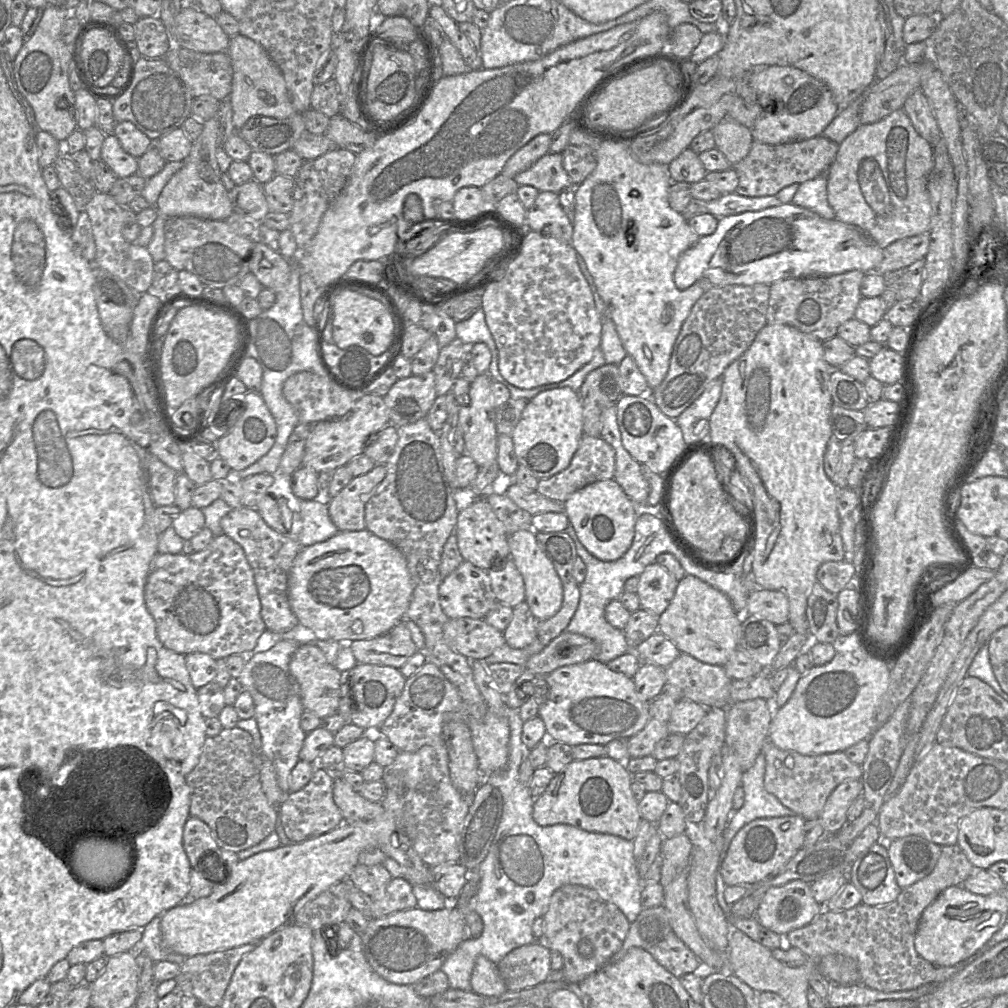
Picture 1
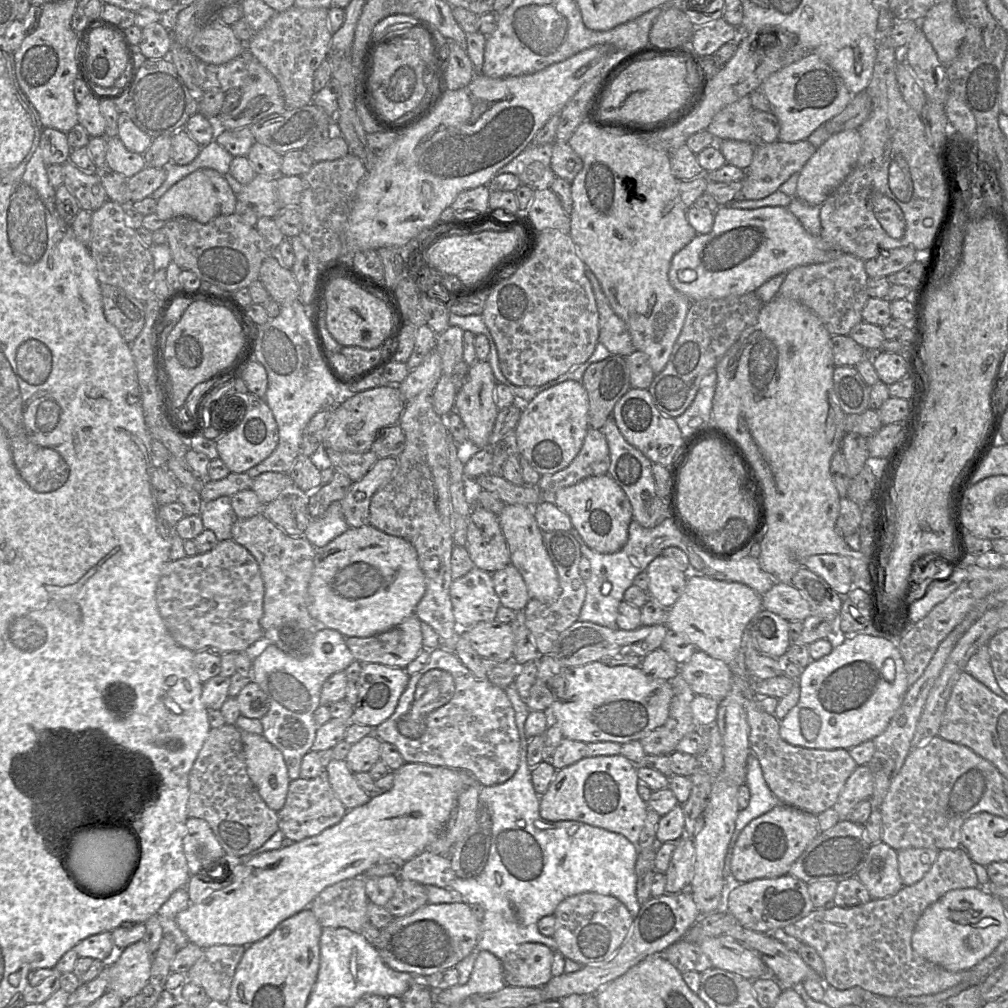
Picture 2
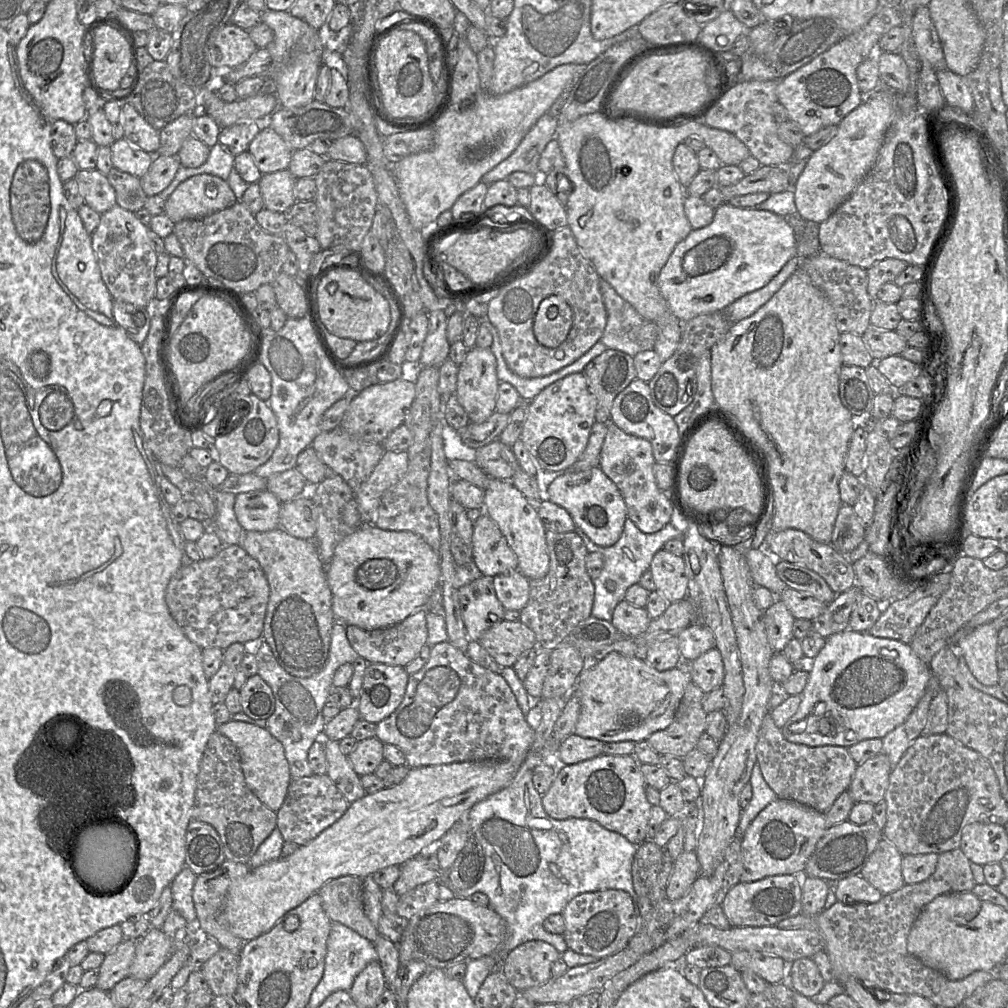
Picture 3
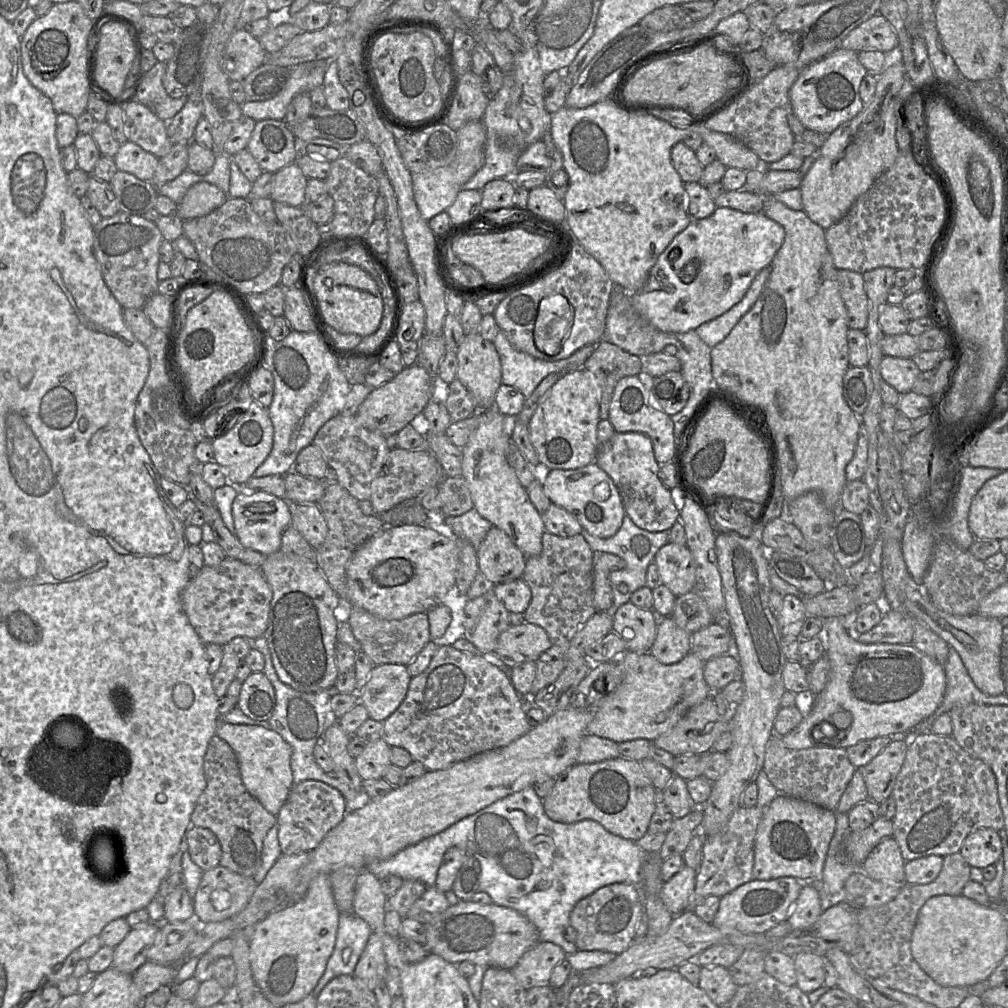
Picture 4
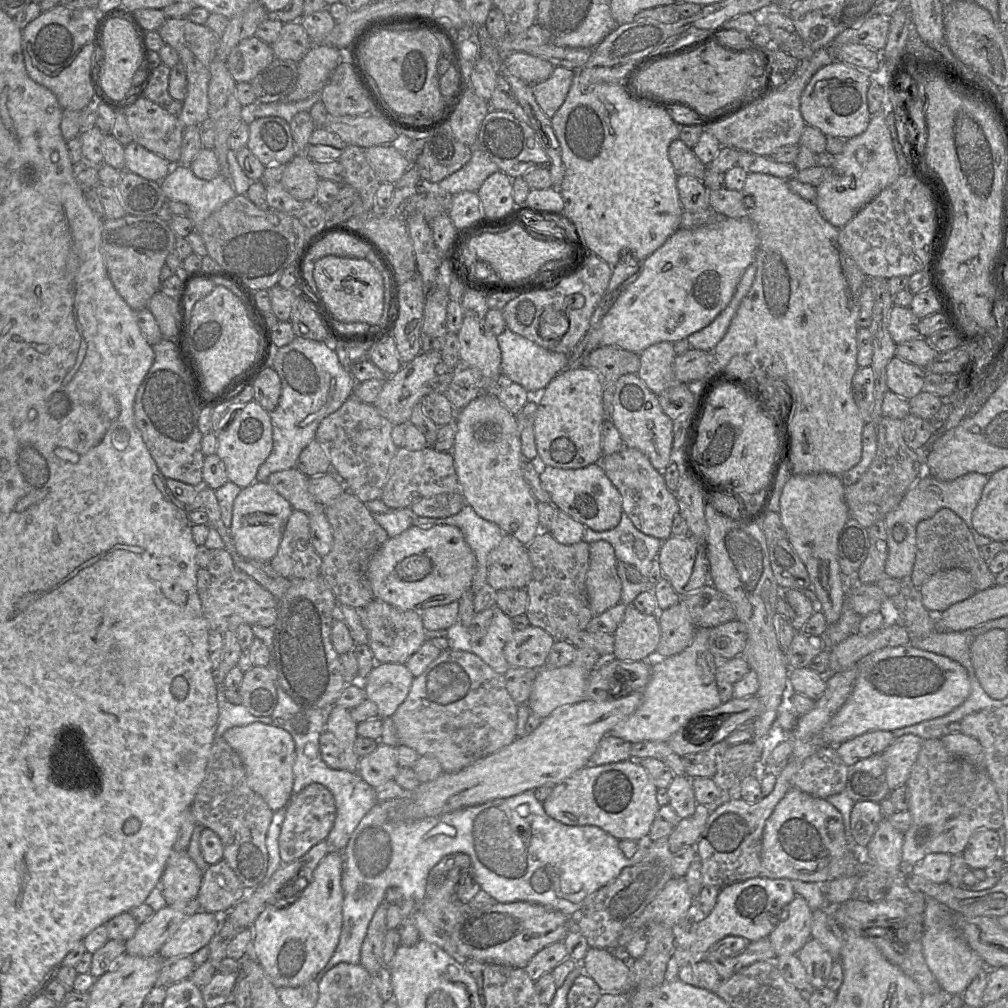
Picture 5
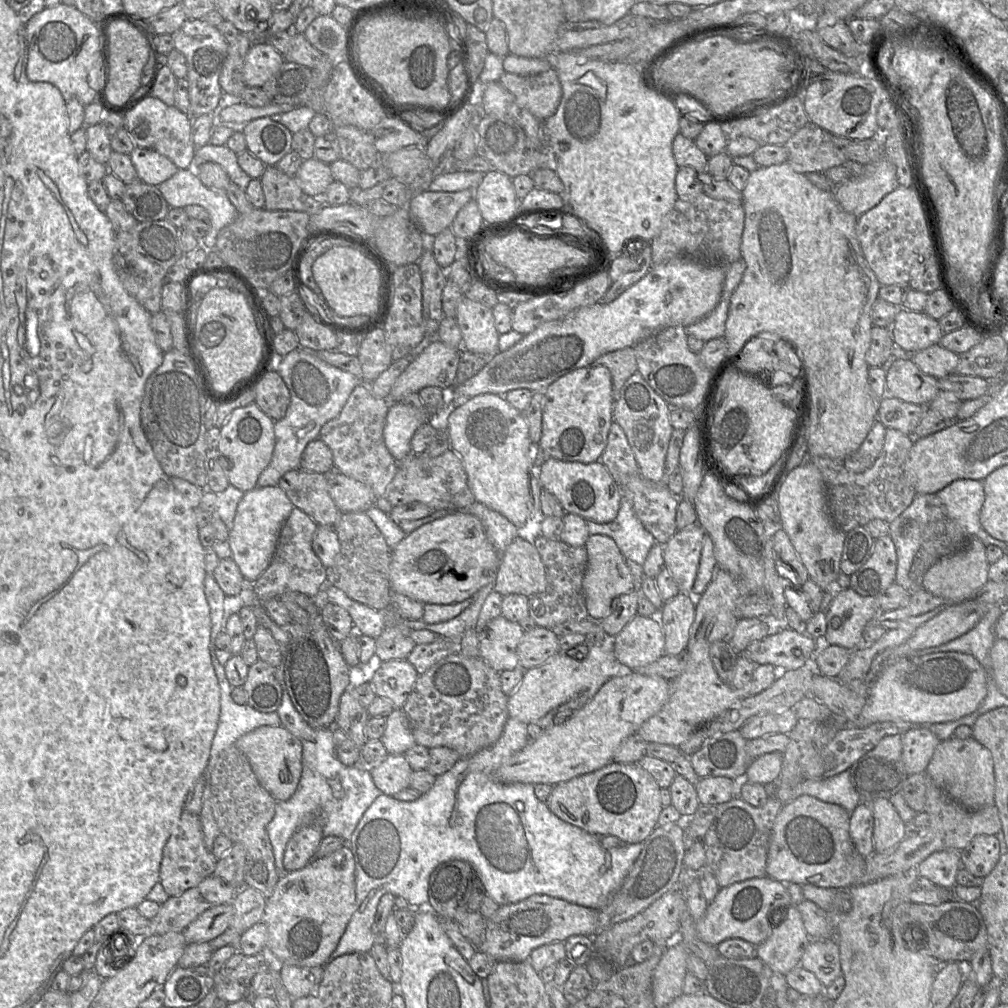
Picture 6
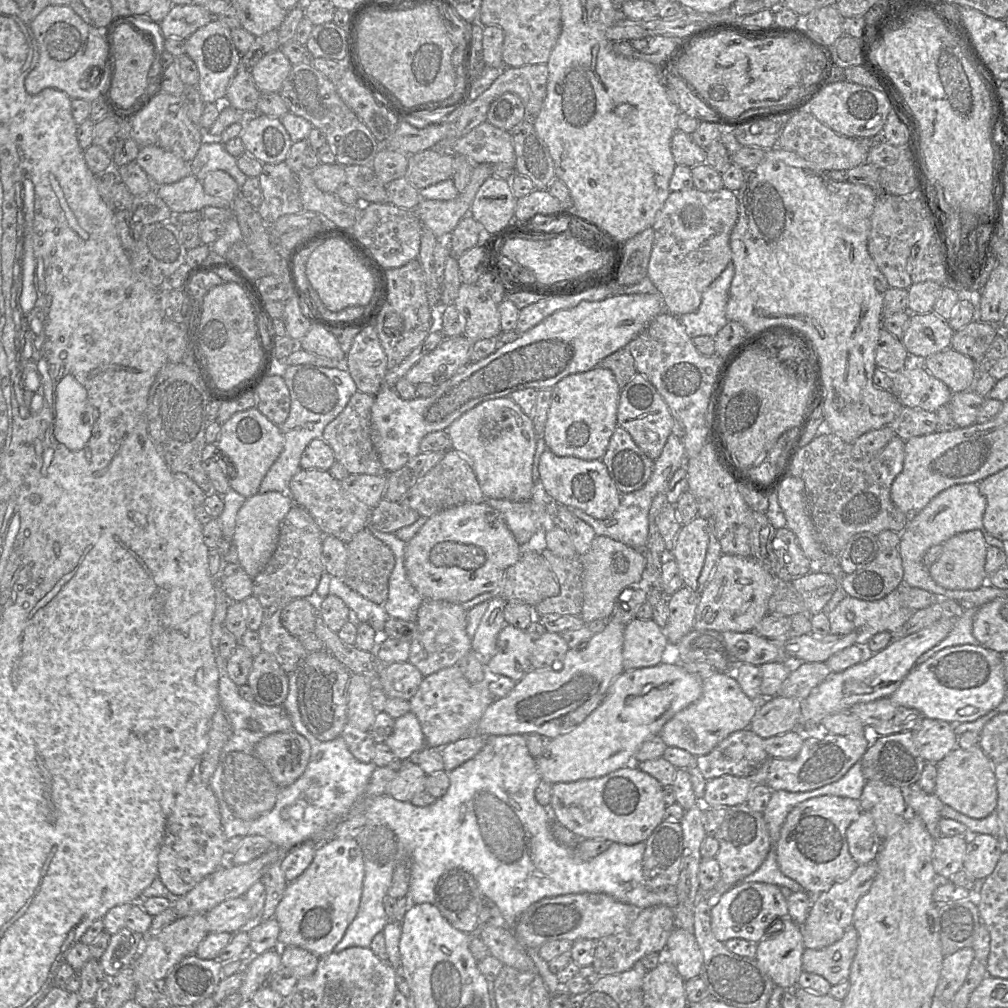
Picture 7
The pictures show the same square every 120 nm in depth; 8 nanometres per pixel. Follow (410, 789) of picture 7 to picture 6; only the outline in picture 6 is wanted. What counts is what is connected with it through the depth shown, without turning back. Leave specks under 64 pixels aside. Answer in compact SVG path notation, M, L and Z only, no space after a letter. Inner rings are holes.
M387 755L381 762L370 767L374 784L382 794L393 796L410 786L413 770L403 755Z

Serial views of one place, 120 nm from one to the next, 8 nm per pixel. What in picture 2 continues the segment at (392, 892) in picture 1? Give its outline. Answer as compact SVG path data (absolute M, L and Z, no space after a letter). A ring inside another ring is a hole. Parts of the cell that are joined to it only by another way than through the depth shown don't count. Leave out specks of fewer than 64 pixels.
M399 880L399 885L384 908L394 917L403 917L428 903L425 885L410 880Z

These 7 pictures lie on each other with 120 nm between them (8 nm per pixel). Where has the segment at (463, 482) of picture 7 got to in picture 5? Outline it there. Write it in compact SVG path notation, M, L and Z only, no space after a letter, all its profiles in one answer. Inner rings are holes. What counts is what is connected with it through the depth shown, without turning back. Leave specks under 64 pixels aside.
M399 447L390 462L381 499L391 509L400 509L410 507L423 498L452 492L461 493L452 452L438 452L433 447L419 451Z

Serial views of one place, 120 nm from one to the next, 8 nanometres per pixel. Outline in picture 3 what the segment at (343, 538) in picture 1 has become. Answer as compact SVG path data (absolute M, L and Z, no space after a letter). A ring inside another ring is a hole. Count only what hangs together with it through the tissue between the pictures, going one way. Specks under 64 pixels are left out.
M362 524L337 545L331 561L326 565L326 576L332 592L332 608L336 620L345 625L358 626L364 630L386 628L402 622L415 611L423 609L436 587L441 586L441 568L438 551L435 551L421 536L413 532L383 530L373 524Z

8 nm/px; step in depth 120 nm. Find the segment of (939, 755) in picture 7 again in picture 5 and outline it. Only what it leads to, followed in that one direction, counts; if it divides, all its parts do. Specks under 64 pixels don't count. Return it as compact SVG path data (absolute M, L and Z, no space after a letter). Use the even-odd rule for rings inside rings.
M915 734L895 738L882 754L885 776L891 791L904 785L919 754L923 739Z

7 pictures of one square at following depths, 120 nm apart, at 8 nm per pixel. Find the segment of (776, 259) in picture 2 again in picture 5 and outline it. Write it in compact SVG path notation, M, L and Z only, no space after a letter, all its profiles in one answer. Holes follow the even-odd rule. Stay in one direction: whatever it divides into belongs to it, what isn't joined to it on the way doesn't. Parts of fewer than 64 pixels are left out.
M724 217L716 222L695 228L679 228L667 241L654 253L640 263L640 276L630 284L617 298L616 302L606 313L601 322L600 346L617 346L621 349L640 354L646 348L659 342L676 342L687 339L691 334L708 326L727 307L732 300L737 285L739 284L746 268L754 263L756 250L759 244L758 231L754 223L748 217L731 218Z

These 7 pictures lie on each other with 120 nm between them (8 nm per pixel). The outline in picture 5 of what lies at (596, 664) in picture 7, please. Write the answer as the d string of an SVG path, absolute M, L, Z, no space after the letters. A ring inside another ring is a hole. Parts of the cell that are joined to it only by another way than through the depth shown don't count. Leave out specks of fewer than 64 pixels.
M573 664L538 669L526 703L531 713L544 719L558 707L584 700L589 673Z

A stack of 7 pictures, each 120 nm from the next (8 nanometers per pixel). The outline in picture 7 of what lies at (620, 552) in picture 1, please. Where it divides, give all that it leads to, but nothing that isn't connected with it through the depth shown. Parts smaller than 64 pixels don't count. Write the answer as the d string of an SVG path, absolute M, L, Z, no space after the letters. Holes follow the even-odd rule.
M546 449L538 466L541 490L550 499L568 508L578 508L593 518L611 517L620 505L622 494L611 479L601 459L583 460L572 456L557 456Z

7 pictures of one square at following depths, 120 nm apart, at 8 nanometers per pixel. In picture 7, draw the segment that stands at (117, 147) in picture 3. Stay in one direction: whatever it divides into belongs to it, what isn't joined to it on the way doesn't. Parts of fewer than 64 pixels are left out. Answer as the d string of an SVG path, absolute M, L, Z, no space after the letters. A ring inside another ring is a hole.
M141 146L135 160L155 186L177 182L190 172L190 163L158 146Z

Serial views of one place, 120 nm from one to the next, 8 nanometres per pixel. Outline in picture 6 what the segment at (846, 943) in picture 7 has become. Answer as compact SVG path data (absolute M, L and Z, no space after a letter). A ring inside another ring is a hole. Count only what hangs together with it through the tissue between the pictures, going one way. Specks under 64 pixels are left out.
M835 938L811 940L801 956L800 966L812 972L826 989L842 974L838 942Z

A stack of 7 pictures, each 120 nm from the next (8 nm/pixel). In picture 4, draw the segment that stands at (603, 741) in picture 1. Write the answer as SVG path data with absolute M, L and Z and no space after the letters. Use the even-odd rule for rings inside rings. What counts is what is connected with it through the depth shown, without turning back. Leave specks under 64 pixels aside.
M626 651L611 660L620 663L624 670L622 682L611 692L607 692L594 710L586 734L610 739L616 743L635 739L647 739L653 743L662 734L673 728L680 718L692 707L712 695L713 691L705 682L703 670L706 661L689 652L682 660L674 664L662 664L652 654Z

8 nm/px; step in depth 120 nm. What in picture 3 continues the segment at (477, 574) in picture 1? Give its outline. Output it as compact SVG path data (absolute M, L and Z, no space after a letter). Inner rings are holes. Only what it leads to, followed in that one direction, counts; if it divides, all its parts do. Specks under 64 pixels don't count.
M482 576L458 589L458 600L468 637L478 641L494 624L504 620L505 608L498 600L493 577Z

